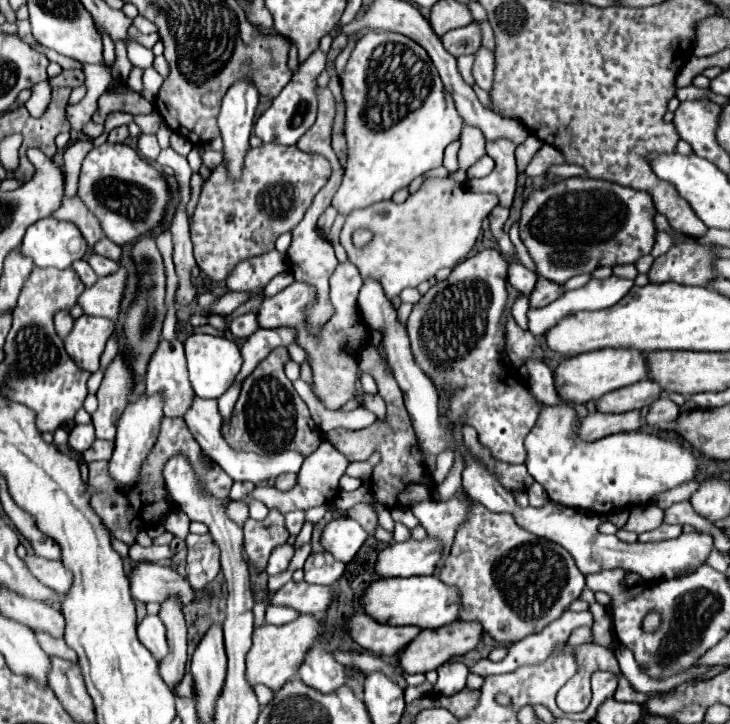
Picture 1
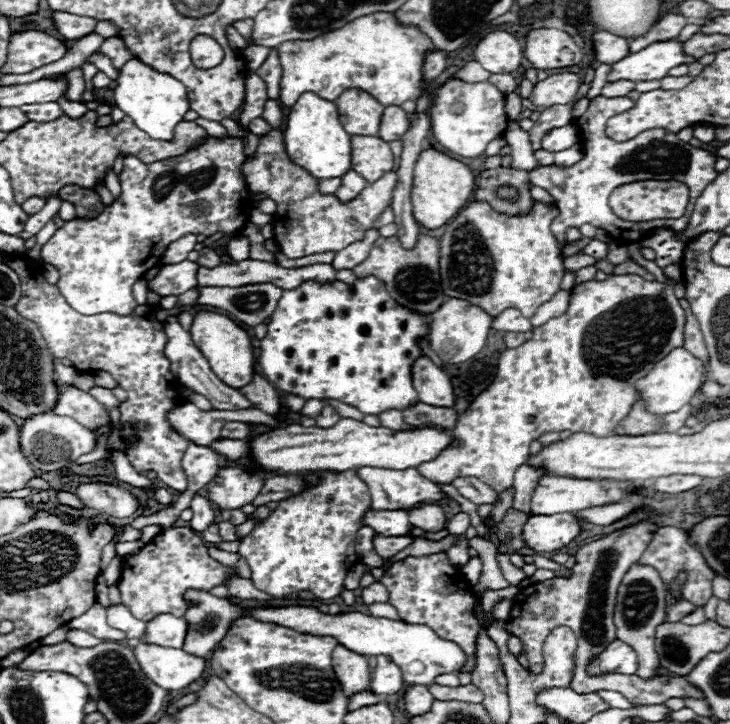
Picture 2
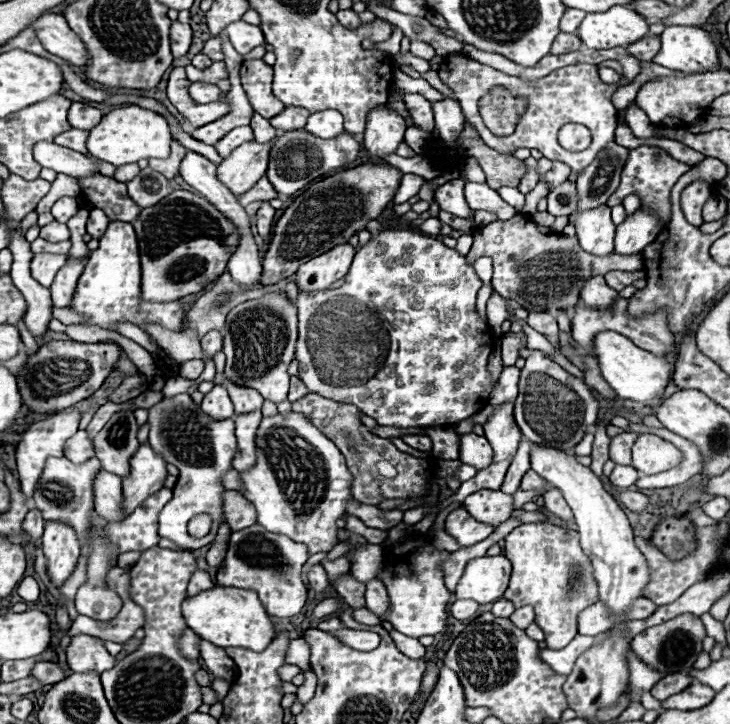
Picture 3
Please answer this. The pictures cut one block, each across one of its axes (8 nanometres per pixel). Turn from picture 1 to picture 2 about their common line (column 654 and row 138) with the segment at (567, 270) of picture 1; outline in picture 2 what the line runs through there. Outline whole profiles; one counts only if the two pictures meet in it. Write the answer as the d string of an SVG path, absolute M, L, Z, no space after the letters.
M256 72L246 74L246 98L240 112L240 124L232 118L222 120L222 126L228 130L226 140L208 138L206 142L214 142L212 146L196 146L184 156L170 158L164 162L144 164L136 156L124 156L124 168L118 174L122 192L110 206L104 206L104 210L96 218L74 218L68 220L62 228L56 230L56 234L48 240L48 244L42 248L42 262L52 264L60 272L58 288L66 302L76 308L80 314L102 314L102 312L114 312L120 316L128 316L138 306L132 296L132 284L140 280L150 268L154 268L168 244L182 238L184 234L204 234L212 236L216 232L224 232L226 240L232 238L232 234L238 234L240 228L248 222L250 212L254 208L254 202L246 190L244 176L240 176L240 164L246 156L256 152L258 138L250 130L246 130L248 122L258 118L264 112L266 106L266 84L260 80Z

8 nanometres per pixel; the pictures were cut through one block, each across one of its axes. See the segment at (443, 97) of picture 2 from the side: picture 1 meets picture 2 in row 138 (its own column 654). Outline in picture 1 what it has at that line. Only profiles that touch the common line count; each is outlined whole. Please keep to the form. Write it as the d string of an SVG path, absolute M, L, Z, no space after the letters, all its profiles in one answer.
M540 404L540 420L532 428L532 432L526 437L526 468L534 476L534 480L546 490L548 498L556 504L564 504L570 508L580 508L584 512L596 512L596 514L610 514L612 510L646 504L654 494L676 488L684 482L690 482L698 470L698 458L686 450L678 442L662 440L652 434L644 432L623 432L606 436L600 440L594 440L592 444L584 440L576 440L576 424L580 424L578 412L570 404Z

